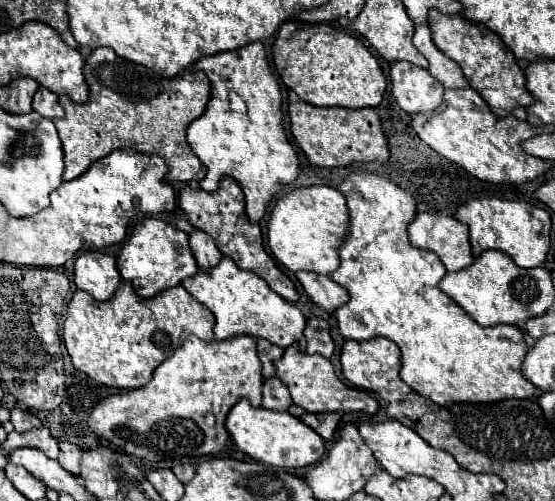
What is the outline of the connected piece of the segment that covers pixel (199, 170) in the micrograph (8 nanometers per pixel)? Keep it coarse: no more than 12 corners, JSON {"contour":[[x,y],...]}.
{"contour":[[99,47],[89,99],[53,121],[63,181],[115,149],[163,157],[169,183],[201,181],[187,127],[203,71],[165,79]]}

